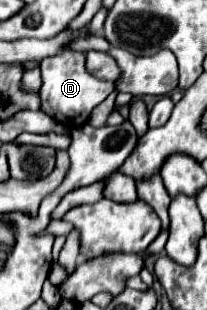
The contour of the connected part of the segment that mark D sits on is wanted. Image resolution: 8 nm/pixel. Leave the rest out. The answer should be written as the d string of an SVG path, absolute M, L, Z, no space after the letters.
M63 50L57 56L43 58L39 68L41 68L41 80L43 80L41 90L39 90L41 110L45 114L49 114L51 118L67 120L67 124L79 124L79 120L81 120L81 124L85 124L91 116L91 110L113 92L113 82L99 80L85 70L83 52Z

